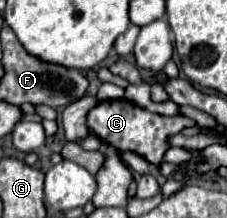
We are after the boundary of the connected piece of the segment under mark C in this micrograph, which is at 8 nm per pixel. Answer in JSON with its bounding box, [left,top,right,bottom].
[87,98,195,176]

